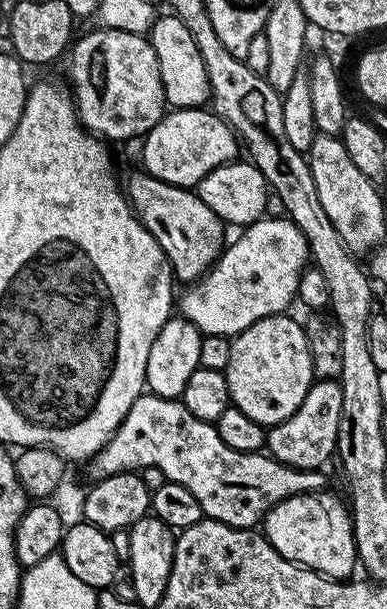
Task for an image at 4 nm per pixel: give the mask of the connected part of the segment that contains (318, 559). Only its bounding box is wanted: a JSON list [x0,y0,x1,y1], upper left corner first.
[264,492,359,580]

